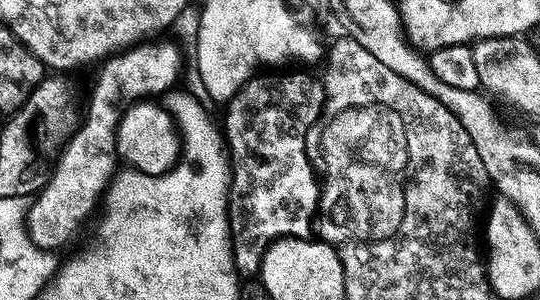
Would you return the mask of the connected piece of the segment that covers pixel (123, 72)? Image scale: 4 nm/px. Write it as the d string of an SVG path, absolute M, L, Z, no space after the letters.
M140 43L102 62L103 70L91 93L91 106L88 109L86 106L79 128L59 154L47 186L39 190L27 214L27 229L41 248L58 250L58 245L65 244L78 231L79 224L91 212L96 212L107 186L117 172L116 126L125 103L154 98L154 93L166 94L174 86L171 84L178 79L178 47L151 44L155 43Z

